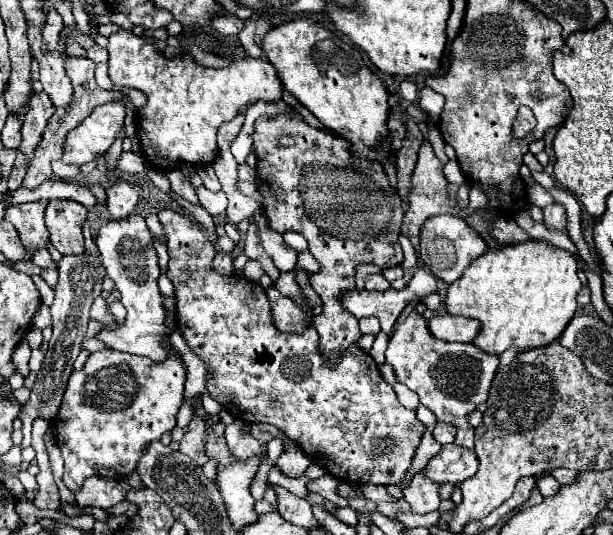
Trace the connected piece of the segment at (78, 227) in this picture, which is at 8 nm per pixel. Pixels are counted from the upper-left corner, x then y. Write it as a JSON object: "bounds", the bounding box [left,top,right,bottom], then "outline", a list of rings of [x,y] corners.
{"bounds":[46,201,88,255],"outline":[[[50,201],[46,209],[46,227],[50,233],[52,245],[62,255],[80,255],[84,253],[84,235],[82,225],[86,221],[88,209],[76,201]]]}

